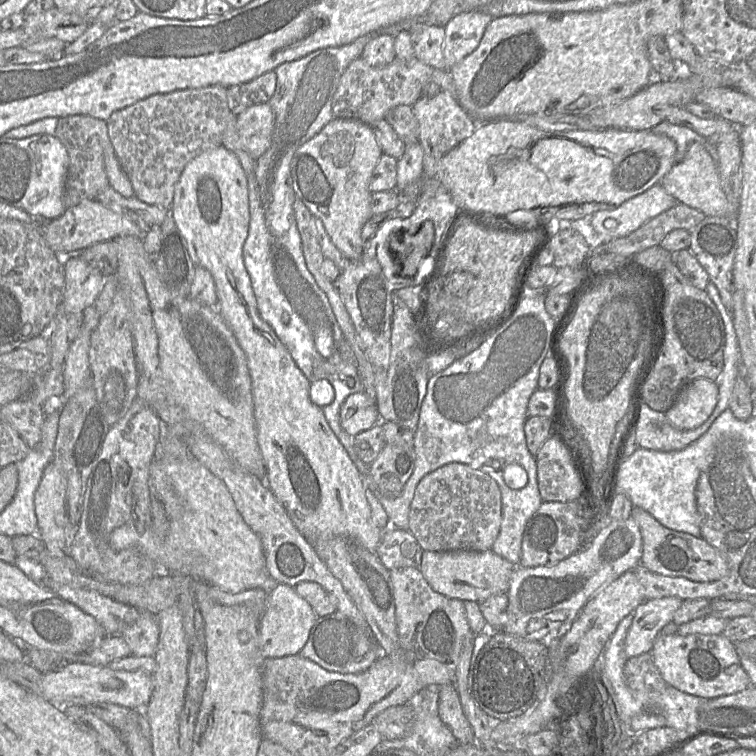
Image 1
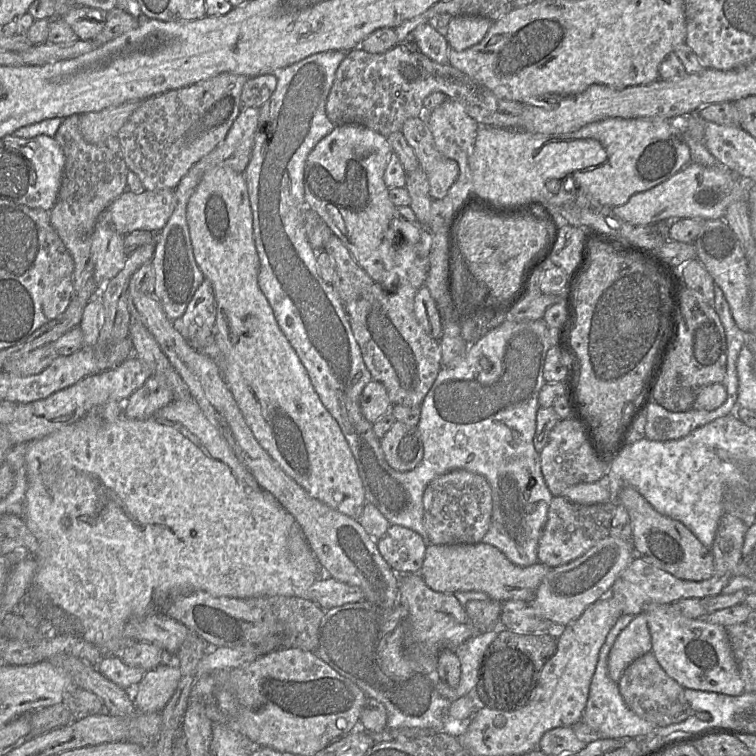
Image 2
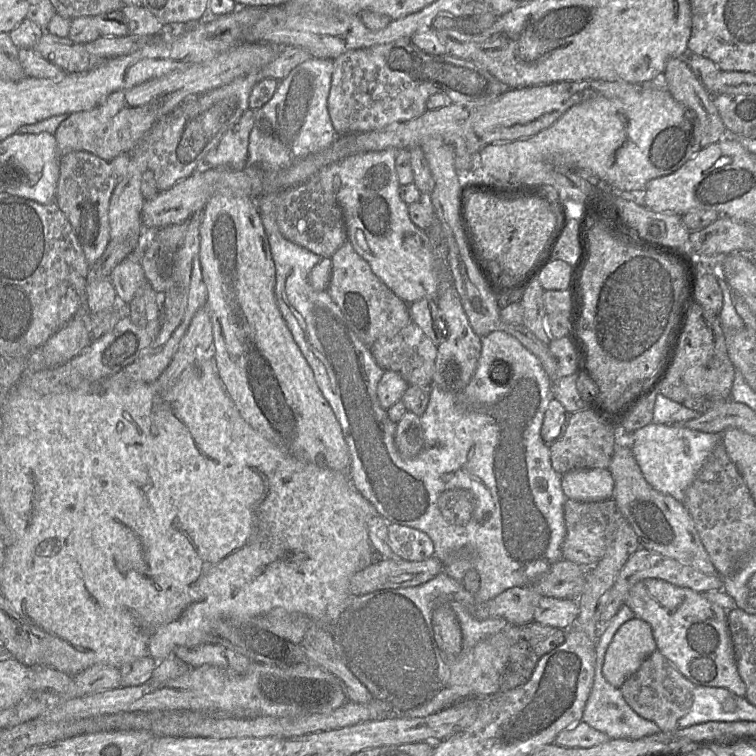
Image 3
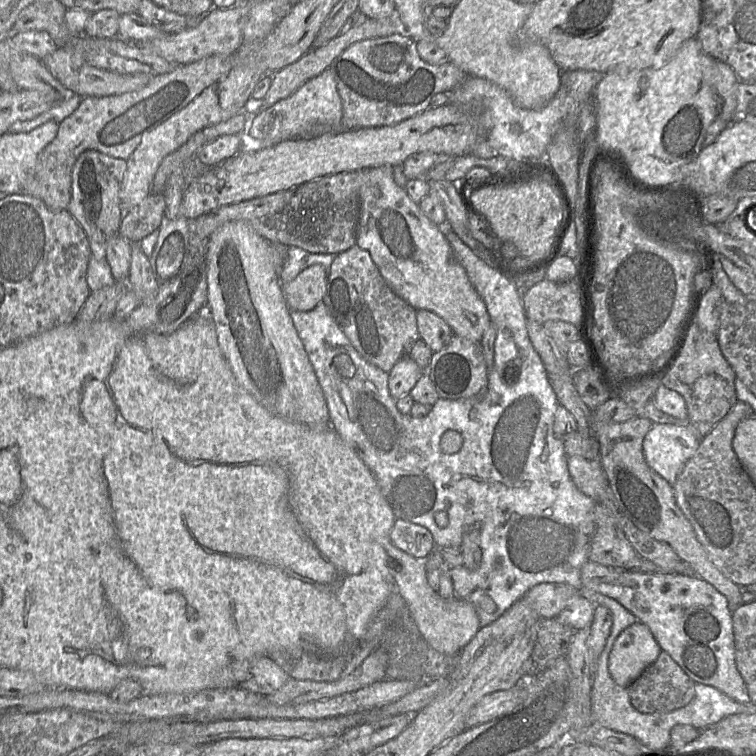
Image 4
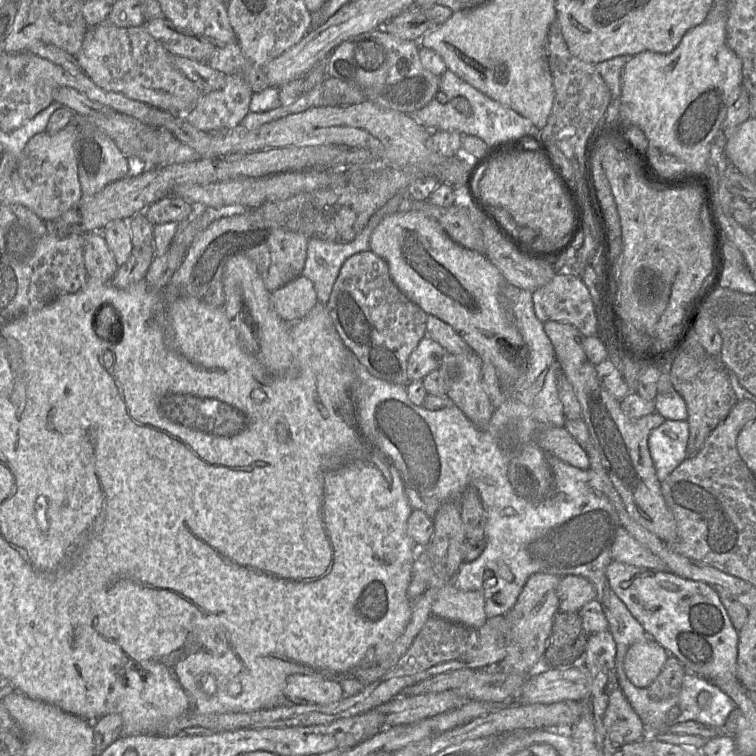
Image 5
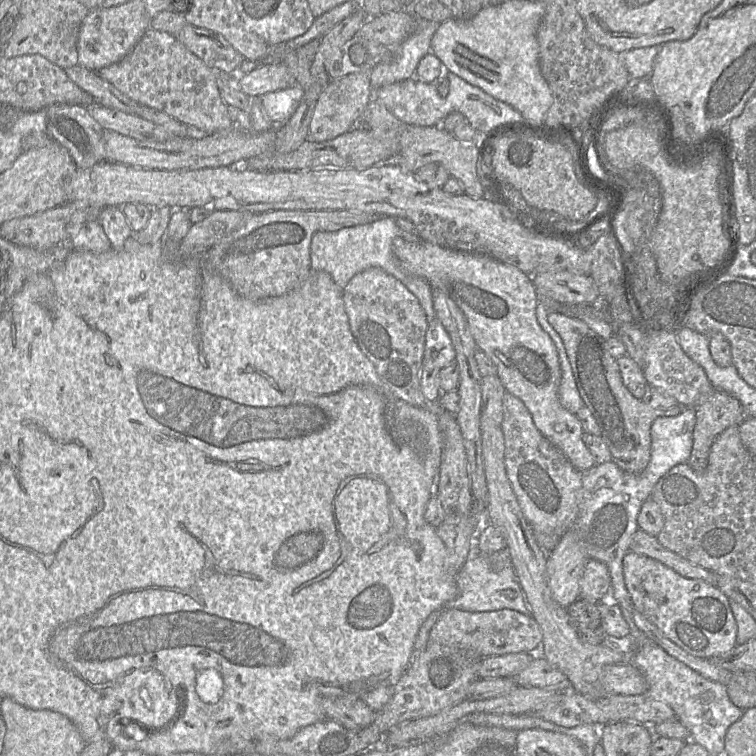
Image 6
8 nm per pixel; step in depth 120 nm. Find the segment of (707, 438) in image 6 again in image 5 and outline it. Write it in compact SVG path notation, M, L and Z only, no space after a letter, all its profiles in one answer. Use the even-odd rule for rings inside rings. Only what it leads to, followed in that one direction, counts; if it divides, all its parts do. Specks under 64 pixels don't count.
M682 350L671 361L669 371L674 389L687 405L689 425L687 458L694 457L710 433L728 416L738 400L729 380L729 372L719 358L709 355L694 357Z

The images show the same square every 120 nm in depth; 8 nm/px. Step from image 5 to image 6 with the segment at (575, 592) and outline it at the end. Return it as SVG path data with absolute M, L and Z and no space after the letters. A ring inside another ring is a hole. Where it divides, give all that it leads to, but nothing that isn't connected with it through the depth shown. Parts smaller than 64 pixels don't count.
M588 560L580 581L581 598L600 602L610 596L611 577L608 567L597 560Z

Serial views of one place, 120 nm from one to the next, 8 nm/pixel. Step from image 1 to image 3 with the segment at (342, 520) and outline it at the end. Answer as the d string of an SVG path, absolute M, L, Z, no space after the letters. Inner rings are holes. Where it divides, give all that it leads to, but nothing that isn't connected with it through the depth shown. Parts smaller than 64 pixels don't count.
M216 194L206 204L203 209L204 215L199 229L200 251L199 258L206 284L208 297L207 308L210 313L213 327L213 350L212 357L216 364L221 381L229 395L235 403L242 418L259 434L272 442L282 452L287 455L310 463L315 463L336 471L348 473L350 469L351 458L347 443L344 439L341 426L330 407L327 400L322 395L313 371L303 356L299 346L295 342L291 331L289 330L277 304L275 296L276 269L272 258L270 244L260 218L258 209L253 198L243 194Z

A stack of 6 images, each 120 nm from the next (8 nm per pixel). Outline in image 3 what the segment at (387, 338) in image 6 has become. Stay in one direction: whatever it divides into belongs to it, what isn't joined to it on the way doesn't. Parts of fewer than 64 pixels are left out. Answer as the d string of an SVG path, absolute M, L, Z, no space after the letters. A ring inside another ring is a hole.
M347 240L331 257L332 275L327 292L340 308L350 329L367 347L381 338L392 338L412 322L409 304L395 295L372 271Z

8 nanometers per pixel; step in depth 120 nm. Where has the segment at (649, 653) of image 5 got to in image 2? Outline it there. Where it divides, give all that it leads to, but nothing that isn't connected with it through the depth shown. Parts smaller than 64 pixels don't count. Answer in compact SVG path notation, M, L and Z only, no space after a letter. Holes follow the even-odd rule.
M640 613L619 633L608 655L608 675L616 683L637 658L652 651L645 613Z

